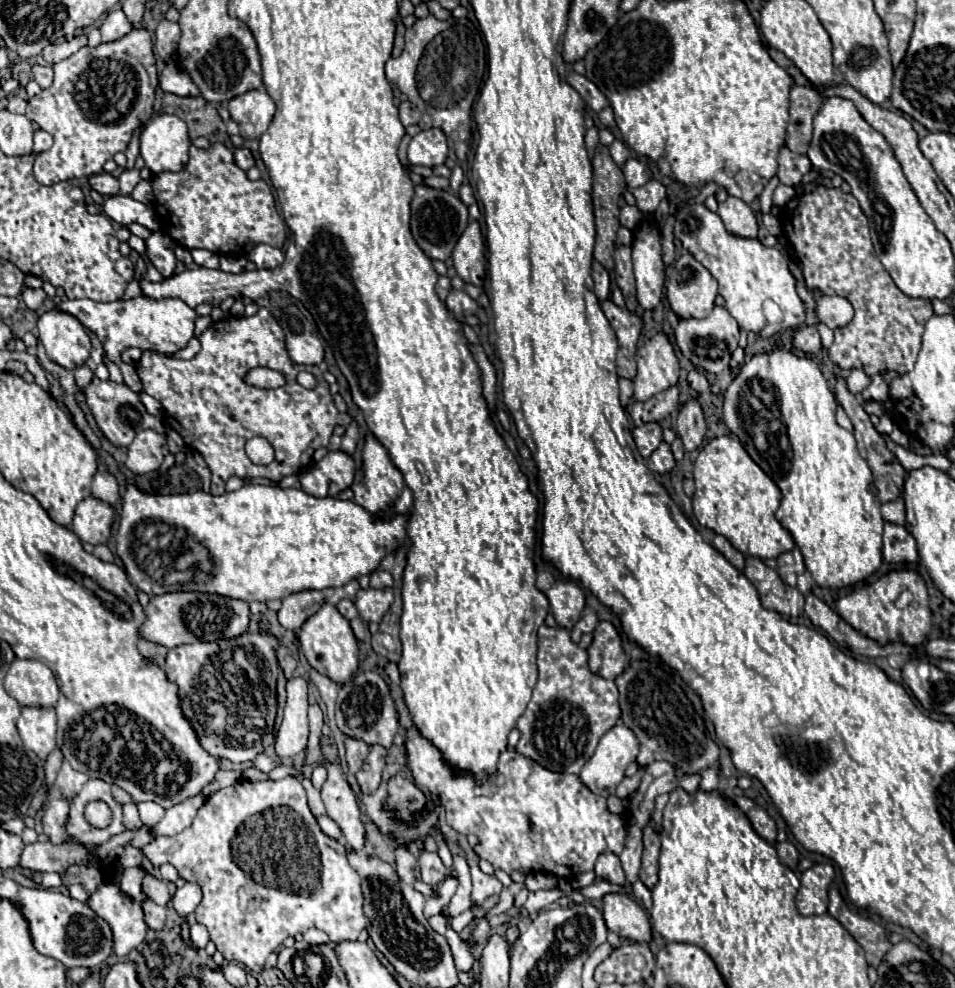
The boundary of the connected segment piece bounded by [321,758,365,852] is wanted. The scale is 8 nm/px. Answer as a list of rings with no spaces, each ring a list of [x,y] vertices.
[[[321,758],[321,762],[329,772],[329,778],[321,788],[321,798],[325,802],[327,816],[341,828],[349,846],[355,852],[361,852],[365,848],[365,826],[361,820],[357,798],[339,766],[331,764],[325,758]]]

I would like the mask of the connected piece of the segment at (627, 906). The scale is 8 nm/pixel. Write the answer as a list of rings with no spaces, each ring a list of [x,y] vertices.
[[[627,894],[603,896],[603,918],[607,928],[611,932],[617,932],[625,940],[645,944],[653,940],[651,924],[643,906]]]

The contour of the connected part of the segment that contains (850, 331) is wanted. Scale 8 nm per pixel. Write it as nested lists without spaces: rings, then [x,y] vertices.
[[[817,186],[815,192],[799,196],[797,206],[793,206],[793,200],[787,202],[779,212],[779,222],[795,248],[807,288],[843,296],[855,310],[853,320],[835,330],[829,358],[845,370],[865,370],[871,376],[871,384],[863,390],[863,398],[885,402],[889,386],[883,382],[881,372],[895,370],[905,374],[913,370],[921,350],[923,326],[933,316],[931,302],[913,300],[893,284],[893,278],[875,256],[867,218],[851,194],[843,194],[839,188]]]

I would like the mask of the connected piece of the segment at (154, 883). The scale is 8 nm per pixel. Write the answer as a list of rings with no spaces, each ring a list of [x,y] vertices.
[[[147,876],[143,880],[143,890],[157,904],[169,904],[171,902],[171,892],[169,892],[169,888],[167,888],[167,884],[163,880],[157,880],[153,876]]]

